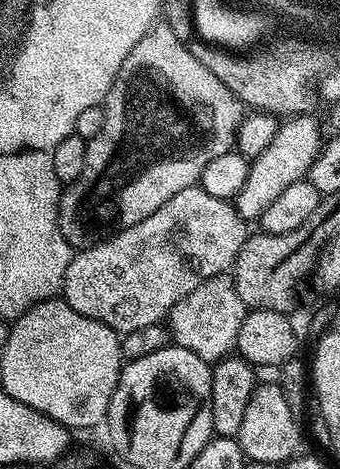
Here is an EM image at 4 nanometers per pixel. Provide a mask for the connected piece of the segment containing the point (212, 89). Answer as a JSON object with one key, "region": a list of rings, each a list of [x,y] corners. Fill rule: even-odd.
{"region":[[[155,23],[131,47],[131,55],[123,59],[123,67],[119,67],[115,83],[111,83],[103,108],[103,131],[89,141],[83,175],[64,186],[61,195],[61,213],[57,218],[67,243],[75,251],[89,249],[127,227],[135,227],[135,223],[143,223],[171,195],[179,195],[179,191],[198,184],[203,167],[234,148],[243,116],[243,106],[237,97],[191,55],[188,44],[177,39],[164,23]]]}

